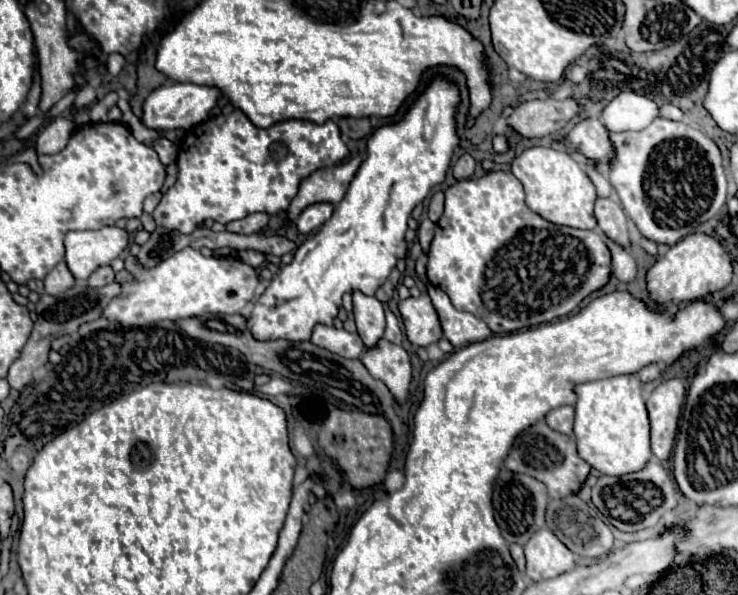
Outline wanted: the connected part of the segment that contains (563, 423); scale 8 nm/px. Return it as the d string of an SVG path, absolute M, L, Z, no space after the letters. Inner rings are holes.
M561 406L561 408L551 410L545 416L545 422L561 434L573 434L573 418L575 418L575 408L573 406Z

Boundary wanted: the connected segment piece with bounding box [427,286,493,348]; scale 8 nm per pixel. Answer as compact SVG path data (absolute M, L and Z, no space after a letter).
M429 286L427 292L429 292L431 302L439 314L443 334L449 338L449 342L455 348L461 348L465 344L473 344L473 342L481 342L493 334L491 328L481 318L477 318L471 312L457 310L451 304L449 296L441 288Z

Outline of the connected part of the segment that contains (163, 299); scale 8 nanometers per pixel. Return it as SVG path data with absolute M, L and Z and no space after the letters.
M183 248L181 252L173 254L169 260L161 262L161 266L155 266L153 270L137 270L135 258L125 258L125 270L129 270L135 276L135 282L123 284L125 294L117 298L117 302L109 302L105 308L105 316L109 320L117 320L125 326L145 326L159 320L181 320L197 314L237 314L245 306L249 306L261 286L261 276L257 274L257 268L245 264L239 258L215 258L215 256L203 256L195 248Z

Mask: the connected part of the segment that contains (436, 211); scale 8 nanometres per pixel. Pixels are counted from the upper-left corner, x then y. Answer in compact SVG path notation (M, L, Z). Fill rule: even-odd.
M435 192L431 198L431 204L429 204L429 220L437 222L443 214L443 208L445 208L445 196L443 196L443 192Z

